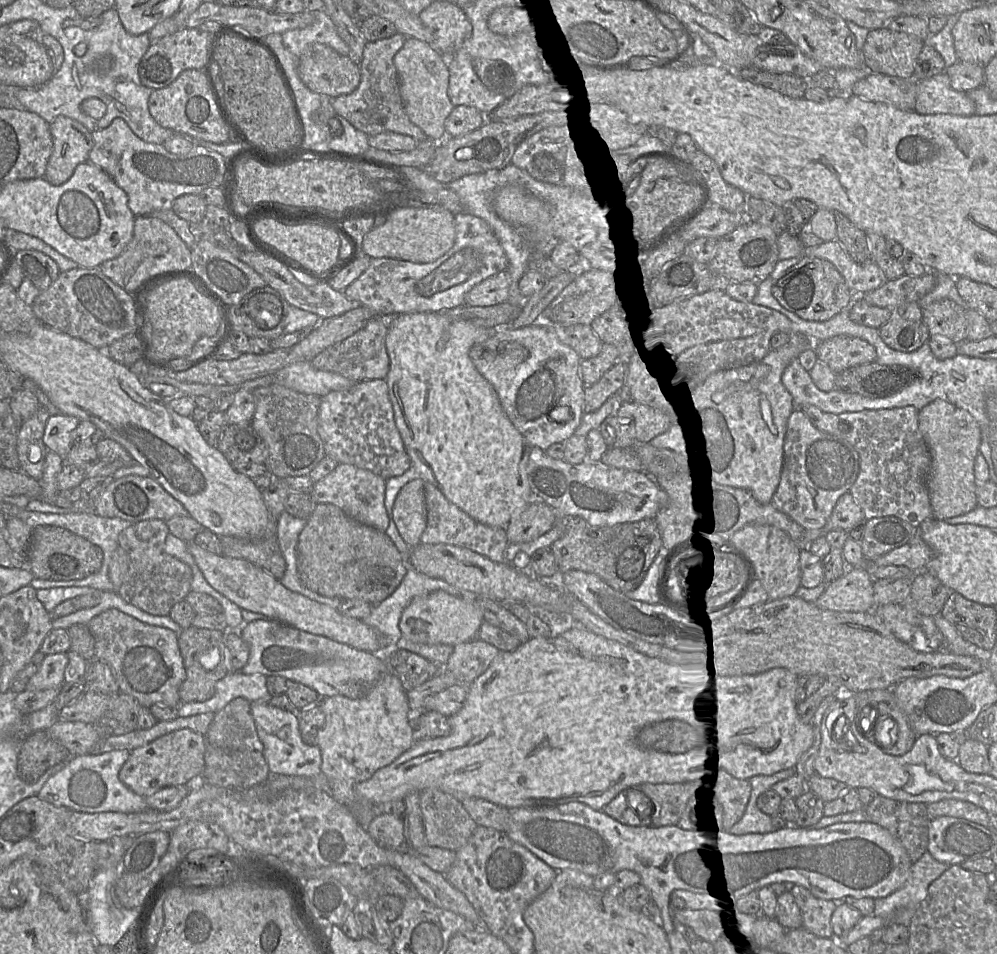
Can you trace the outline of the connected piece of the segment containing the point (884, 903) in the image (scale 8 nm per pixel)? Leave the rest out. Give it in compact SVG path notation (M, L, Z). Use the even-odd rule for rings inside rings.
M926 850L915 861L904 885L883 898L874 900L873 914L889 918L887 923L902 923L909 928L919 903L926 897L929 885L950 865L935 860Z

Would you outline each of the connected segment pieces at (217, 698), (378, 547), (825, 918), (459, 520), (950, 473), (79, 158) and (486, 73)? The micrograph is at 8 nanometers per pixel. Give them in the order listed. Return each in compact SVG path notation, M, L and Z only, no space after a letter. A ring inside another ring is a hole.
M242 671L231 672L216 683L214 696L205 702L180 703L179 717L189 717L197 714L216 713L230 701L242 697L249 702L267 700L269 698L266 686L267 676L261 673L244 674Z
M316 504L298 537L298 574L305 587L322 596L358 599L372 605L390 596L407 573L407 560L393 541L372 526L347 516L333 504Z
M786 885L800 909L802 927L818 937L832 938L831 916L837 906L837 902L817 898L801 885Z
M430 482L424 484L427 525L421 535L423 544L449 544L468 548L498 563L504 563L509 545L506 529L482 524L451 503L441 490Z
M935 399L918 412L919 430L931 454L927 480L932 517L938 520L965 514L977 506L974 464L980 453L981 430L976 419L966 410Z
M58 116L50 123L50 133L53 150L44 177L58 186L71 178L80 163L88 161L93 139L81 123L65 116Z
M474 58L473 68L482 84L506 99L515 93L515 77L511 68L500 60Z

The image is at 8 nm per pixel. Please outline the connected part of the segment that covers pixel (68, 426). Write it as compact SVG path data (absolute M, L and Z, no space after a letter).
M58 413L50 415L45 426L43 442L47 449L64 458L73 443L73 432L80 420L74 416Z

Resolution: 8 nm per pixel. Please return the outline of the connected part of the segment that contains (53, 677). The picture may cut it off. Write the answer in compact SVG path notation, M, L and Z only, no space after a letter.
M67 653L47 655L39 671L29 680L26 690L61 688L68 661Z

